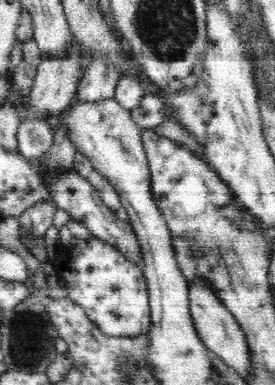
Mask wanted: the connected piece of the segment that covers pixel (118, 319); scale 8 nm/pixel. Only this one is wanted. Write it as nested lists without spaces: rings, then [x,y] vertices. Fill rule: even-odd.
[[[72,218],[60,227],[58,236],[59,248],[53,261],[53,272],[59,283],[67,288],[68,298],[83,308],[88,319],[105,336],[142,336],[148,332],[152,318],[148,285],[142,269]]]

